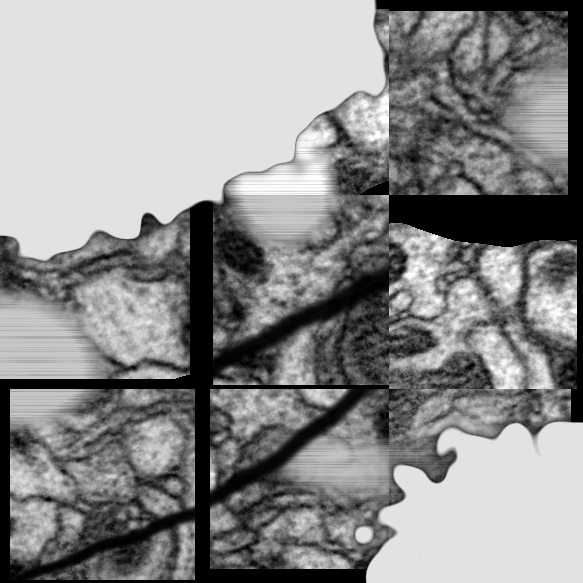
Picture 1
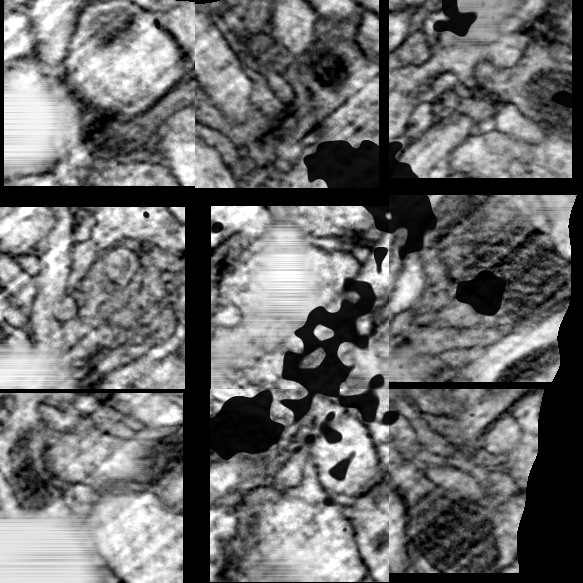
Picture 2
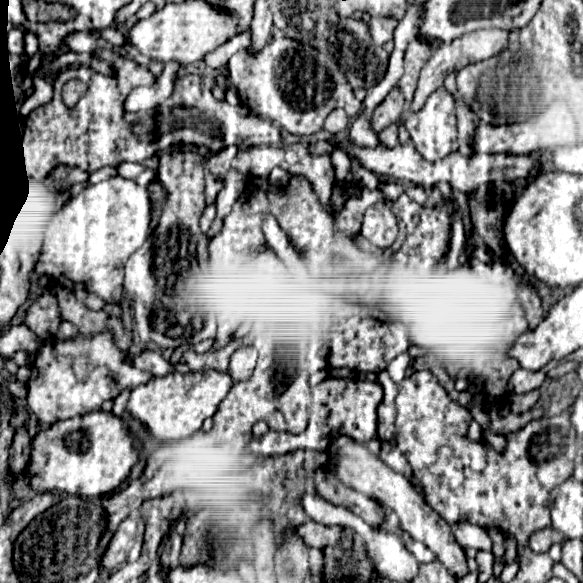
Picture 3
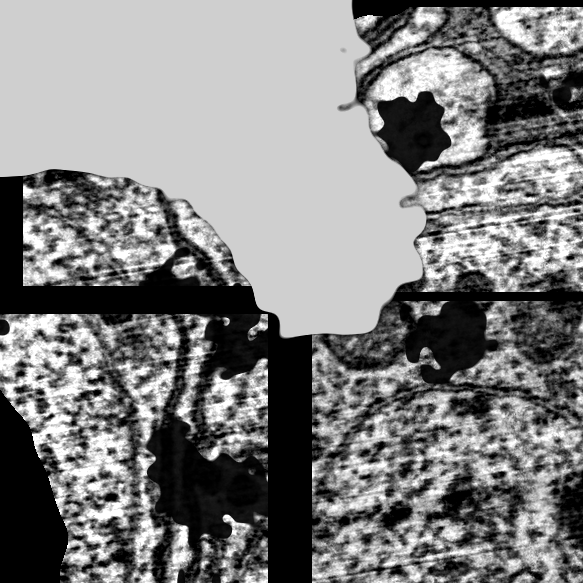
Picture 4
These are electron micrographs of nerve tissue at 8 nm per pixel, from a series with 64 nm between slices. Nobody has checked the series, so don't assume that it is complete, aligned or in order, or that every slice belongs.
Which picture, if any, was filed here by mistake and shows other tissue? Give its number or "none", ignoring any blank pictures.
4

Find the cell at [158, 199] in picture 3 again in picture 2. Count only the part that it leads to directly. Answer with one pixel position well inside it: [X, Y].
[111, 487]

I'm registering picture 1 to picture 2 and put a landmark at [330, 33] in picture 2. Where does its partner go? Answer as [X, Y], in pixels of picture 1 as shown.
[229, 212]

